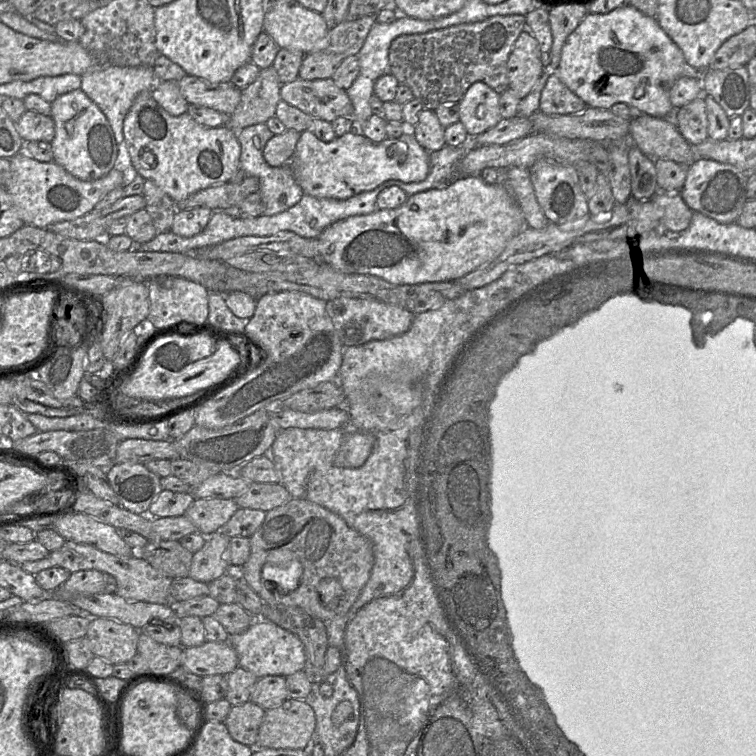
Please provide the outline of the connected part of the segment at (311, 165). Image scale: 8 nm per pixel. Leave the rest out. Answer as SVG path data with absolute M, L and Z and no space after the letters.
M305 130L300 133L287 164L304 194L331 199L347 199L371 191L388 180L421 182L430 172L429 152L418 143L414 133L373 142L359 130L322 142L311 131Z

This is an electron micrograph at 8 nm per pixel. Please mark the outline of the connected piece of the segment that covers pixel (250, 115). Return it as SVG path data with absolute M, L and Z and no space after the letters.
M273 66L261 69L256 80L241 89L240 101L225 126L238 135L242 129L275 116L282 85Z

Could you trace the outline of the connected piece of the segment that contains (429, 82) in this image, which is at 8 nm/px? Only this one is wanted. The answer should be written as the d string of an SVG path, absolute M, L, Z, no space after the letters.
M523 15L493 16L484 21L454 25L423 34L401 35L394 39L389 48L391 74L399 84L408 86L424 108L434 111L440 105L458 103L468 88L475 82L487 84L498 94L509 88L507 62L514 43L525 30L526 17Z

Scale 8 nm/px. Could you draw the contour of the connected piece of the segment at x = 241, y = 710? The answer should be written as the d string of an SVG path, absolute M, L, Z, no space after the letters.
M248 701L232 706L223 723L235 741L255 748L265 712L257 704Z

